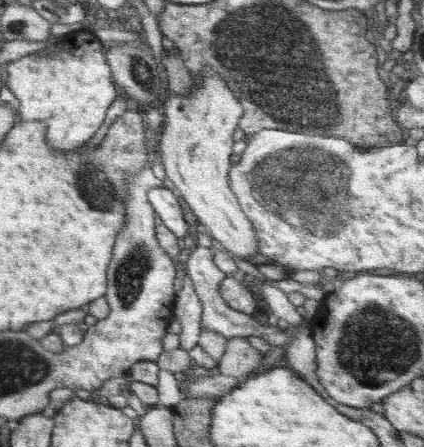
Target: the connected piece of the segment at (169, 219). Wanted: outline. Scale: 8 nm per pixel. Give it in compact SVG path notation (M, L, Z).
M155 187L148 192L148 199L151 207L156 211L158 221L179 239L184 239L189 225L183 218L177 193L166 187Z

